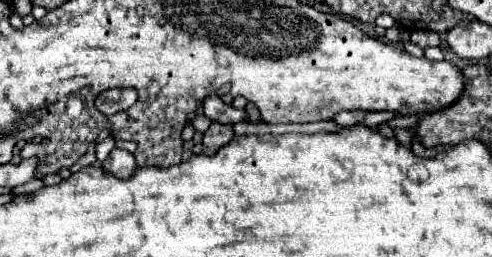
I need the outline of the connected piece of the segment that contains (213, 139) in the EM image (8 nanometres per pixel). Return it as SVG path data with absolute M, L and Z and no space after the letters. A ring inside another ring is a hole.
M213 122L211 126L209 126L209 130L205 132L205 136L203 136L203 152L205 154L215 154L223 144L227 144L227 142L231 142L233 140L233 130L231 130L231 126L229 124L219 124L219 122Z

